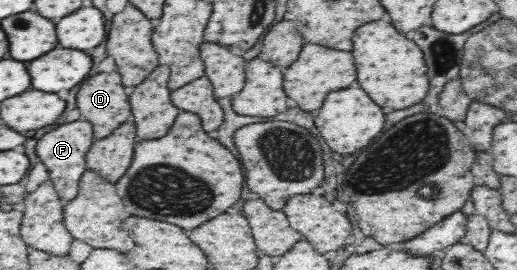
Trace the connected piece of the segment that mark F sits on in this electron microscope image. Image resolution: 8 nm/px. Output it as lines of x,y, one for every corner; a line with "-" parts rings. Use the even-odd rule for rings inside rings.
80,120
64,124
56,130
50,130
38,140
36,152
38,152
40,160
46,164
48,172
50,172
50,178
52,178
60,198
64,198
64,200
74,200
76,198
78,180
86,172
86,158
84,156
86,156
88,148
92,146
92,142
94,142
92,124
90,122
80,122

